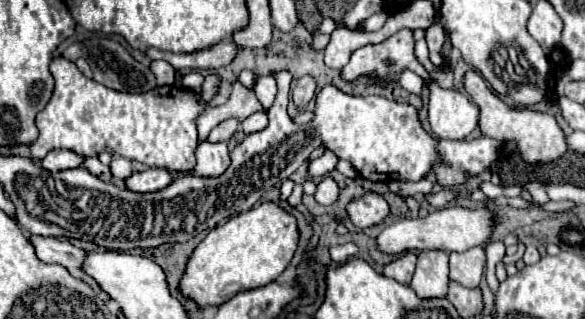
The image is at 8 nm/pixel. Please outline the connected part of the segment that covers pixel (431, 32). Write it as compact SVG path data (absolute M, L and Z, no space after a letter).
M434 23L434 25L428 27L426 43L428 43L428 49L430 49L430 61L432 61L436 67L448 65L448 59L442 55L442 45L446 43L446 35L444 35L444 29L442 29L440 25Z

